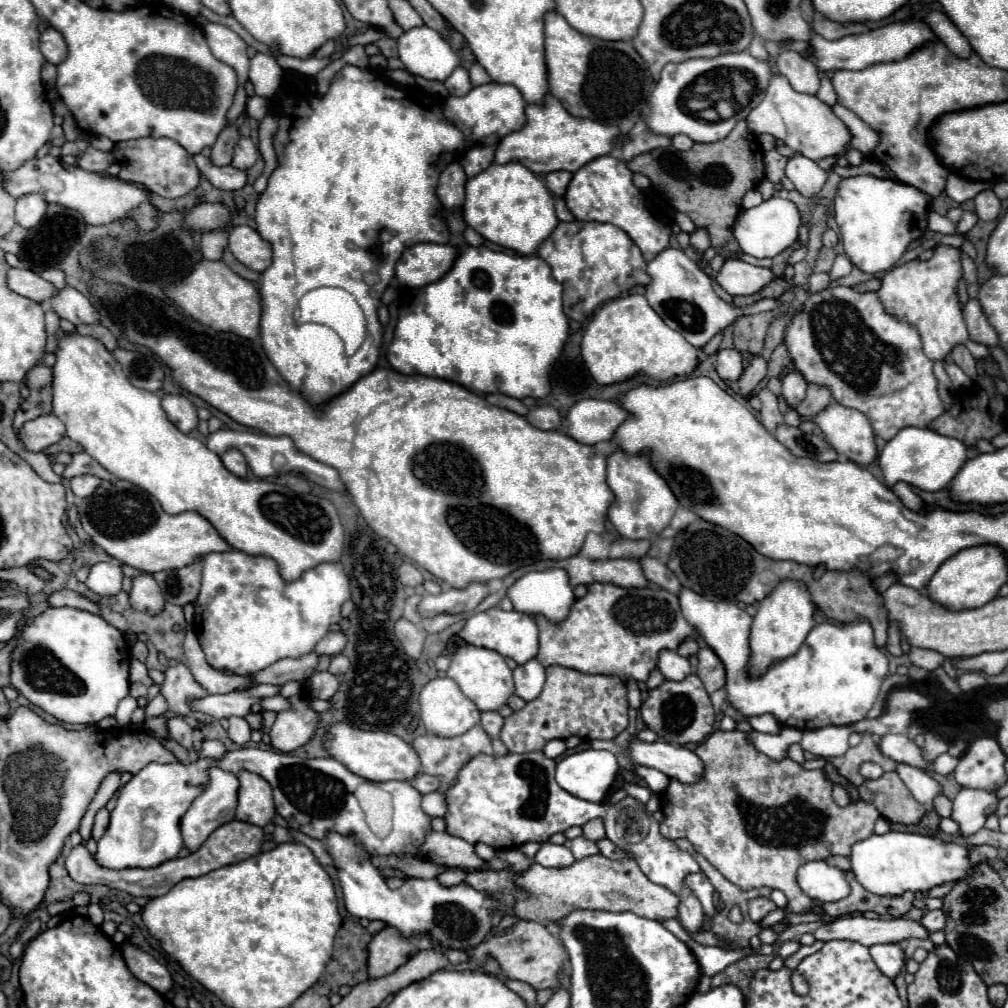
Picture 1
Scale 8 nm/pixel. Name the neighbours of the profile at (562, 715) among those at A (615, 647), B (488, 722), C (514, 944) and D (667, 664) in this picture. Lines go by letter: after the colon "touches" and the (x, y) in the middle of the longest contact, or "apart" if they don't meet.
A: touches (588, 674)
B: touches (501, 729)
C: apart
D: apart

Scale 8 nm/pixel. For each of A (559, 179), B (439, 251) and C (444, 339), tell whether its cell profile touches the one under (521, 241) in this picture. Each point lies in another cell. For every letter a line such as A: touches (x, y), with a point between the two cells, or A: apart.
A: touches (547, 187)
B: apart
C: touches (520, 254)

